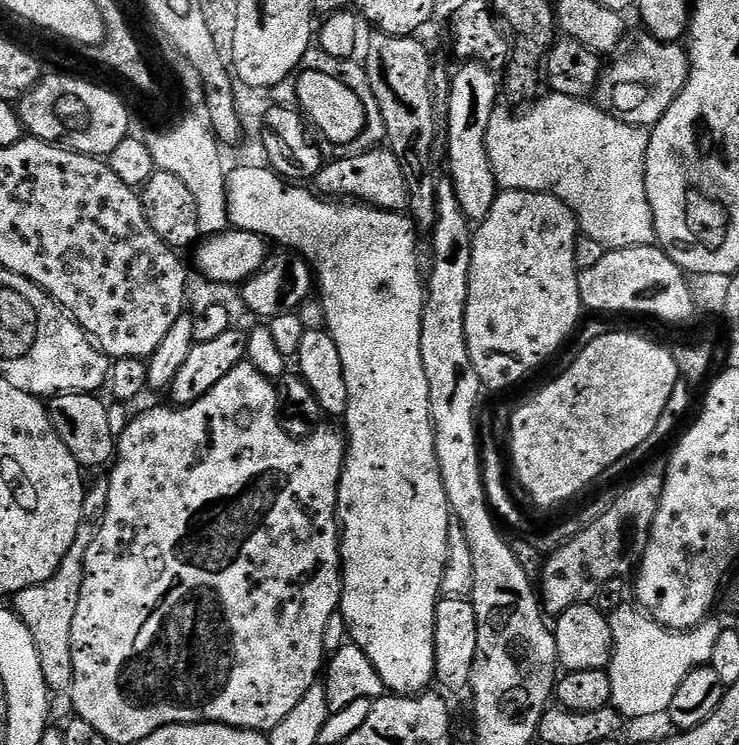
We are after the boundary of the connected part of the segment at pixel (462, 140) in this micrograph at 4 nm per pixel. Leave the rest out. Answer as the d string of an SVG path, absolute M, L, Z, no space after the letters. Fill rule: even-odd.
M464 62L454 72L450 80L448 94L448 172L452 188L456 192L462 210L469 221L479 222L490 214L498 195L496 175L486 148L486 134L490 130L490 118L496 113L496 95L500 88L496 85L497 73L485 64Z

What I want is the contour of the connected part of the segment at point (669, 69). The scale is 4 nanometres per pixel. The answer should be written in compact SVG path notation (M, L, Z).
M647 34L639 35L628 40L615 53L616 61L603 69L594 96L599 107L610 110L622 122L651 129L664 117L666 110L670 110L674 98L686 86L688 54L683 43L667 44Z

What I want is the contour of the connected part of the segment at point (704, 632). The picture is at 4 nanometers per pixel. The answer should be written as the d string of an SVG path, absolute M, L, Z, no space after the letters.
M628 602L611 612L610 619L614 646L612 662L606 671L612 691L611 707L621 717L633 716L636 720L643 716L656 716L659 712L660 715L667 713L670 702L674 699L674 690L682 686L682 678L686 678L690 670L708 664L722 627L721 621L709 618L685 632L673 632L671 628L662 627L647 612Z

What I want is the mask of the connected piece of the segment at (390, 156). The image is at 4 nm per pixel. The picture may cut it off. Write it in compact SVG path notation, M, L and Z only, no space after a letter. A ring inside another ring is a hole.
M388 146L372 148L369 152L356 152L353 156L342 157L341 160L329 159L323 170L315 176L314 188L324 198L343 198L348 202L367 204L369 208L380 208L384 212L408 212L410 191L407 190L406 177L399 159Z

